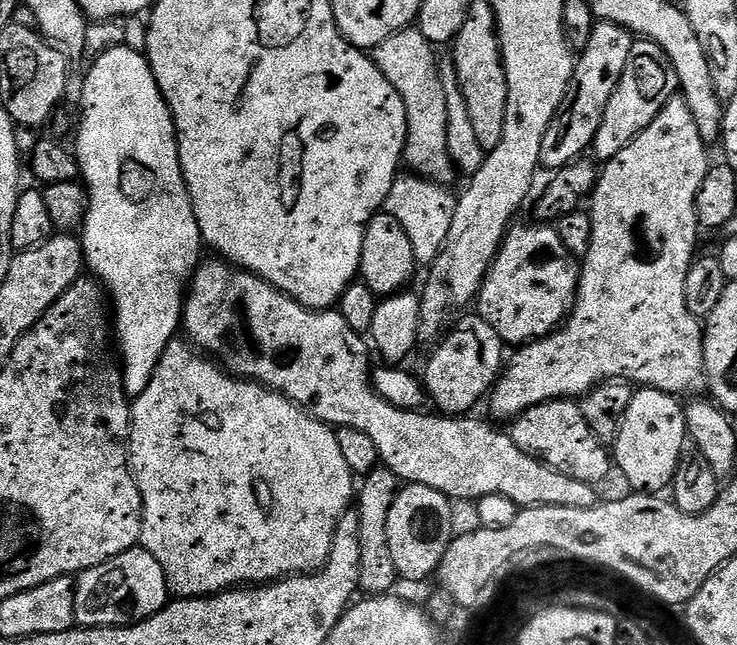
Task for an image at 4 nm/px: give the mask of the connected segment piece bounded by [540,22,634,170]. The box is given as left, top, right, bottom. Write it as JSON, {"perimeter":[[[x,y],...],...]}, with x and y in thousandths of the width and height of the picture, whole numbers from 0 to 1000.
{"perimeter":[[[814,34],[807,40],[810,43],[799,53],[792,68],[792,82],[788,87],[786,82],[780,95],[768,146],[741,202],[741,214],[735,214],[733,251],[739,262],[765,260],[776,250],[788,247],[802,231],[811,195],[817,195],[817,177],[822,177],[822,158],[828,158],[828,146],[833,146],[833,133],[839,133],[844,121],[844,109],[849,109],[849,90],[855,90],[860,67],[858,51],[836,37]]]}

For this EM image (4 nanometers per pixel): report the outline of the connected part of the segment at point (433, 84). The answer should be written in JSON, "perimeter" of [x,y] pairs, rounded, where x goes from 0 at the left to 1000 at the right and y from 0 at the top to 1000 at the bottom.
{"perimeter":[[[555,40],[537,50],[507,78],[513,109],[548,155],[554,178],[554,216],[545,243],[563,271],[590,285],[612,287],[615,251],[607,236],[605,150],[593,112],[593,88],[586,88],[588,70],[570,51],[569,42]]]}

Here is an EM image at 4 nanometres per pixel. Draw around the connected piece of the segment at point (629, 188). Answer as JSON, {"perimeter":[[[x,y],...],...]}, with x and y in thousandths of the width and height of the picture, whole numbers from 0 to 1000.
{"perimeter":[[[909,152],[901,161],[901,169],[866,208],[849,228],[836,240],[832,248],[824,250],[813,262],[807,291],[801,305],[801,333],[803,338],[803,361],[801,363],[801,388],[790,398],[790,408],[784,416],[784,439],[782,443],[782,464],[777,465],[775,479],[768,491],[768,501],[738,521],[733,527],[723,527],[699,541],[692,557],[685,563],[670,600],[665,608],[668,620],[668,639],[680,645],[685,654],[707,645],[714,636],[719,636],[731,626],[739,626],[748,620],[768,620],[772,617],[791,617],[794,611],[810,602],[814,595],[826,592],[851,592],[868,602],[886,602],[894,608],[905,608],[908,614],[934,617],[948,602],[958,595],[955,581],[955,516],[951,498],[931,474],[931,425],[938,419],[944,391],[944,360],[947,361],[947,343],[944,340],[944,302],[958,276],[963,259],[958,220],[947,208],[947,195],[942,189],[942,177],[931,164],[925,152]]]}

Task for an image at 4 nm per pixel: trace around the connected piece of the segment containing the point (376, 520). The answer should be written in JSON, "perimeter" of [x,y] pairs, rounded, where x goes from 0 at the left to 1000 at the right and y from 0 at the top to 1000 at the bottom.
{"perimeter":[[[513,722],[493,740],[486,757],[486,792],[488,797],[488,874],[484,878],[484,907],[495,926],[525,924],[540,905],[537,879],[529,865],[524,840],[524,803],[540,761],[540,740],[528,726]]]}

